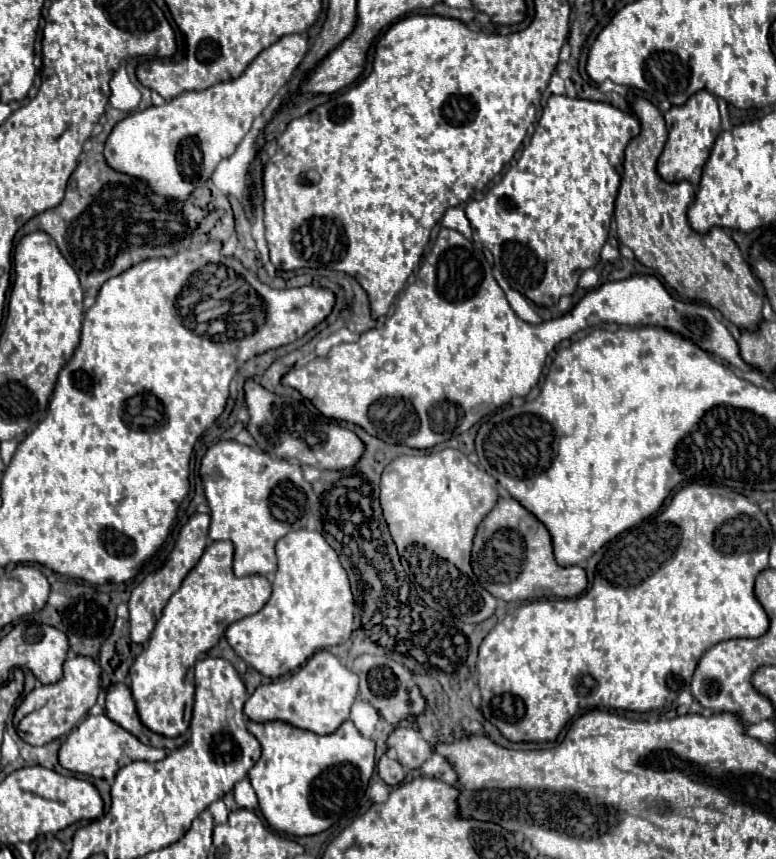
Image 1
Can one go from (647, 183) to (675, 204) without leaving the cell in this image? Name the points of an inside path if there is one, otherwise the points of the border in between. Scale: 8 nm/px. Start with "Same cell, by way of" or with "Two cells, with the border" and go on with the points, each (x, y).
Same cell, by way of (660, 196)

